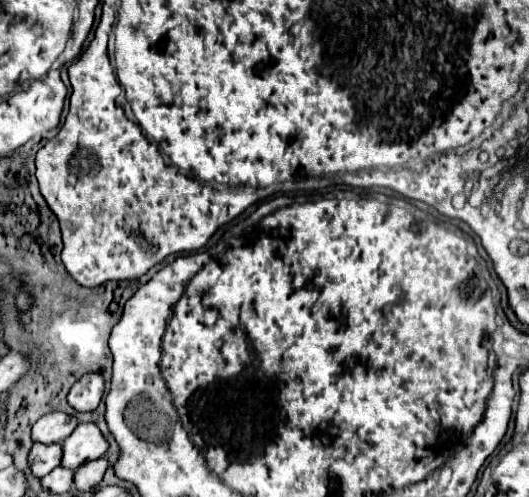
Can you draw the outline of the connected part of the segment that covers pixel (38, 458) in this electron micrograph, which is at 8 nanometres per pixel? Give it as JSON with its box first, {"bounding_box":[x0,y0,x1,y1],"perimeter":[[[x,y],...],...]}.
{"bounding_box":[30,442,60,478],"perimeter":[[[60,442],[56,444],[34,444],[30,450],[30,468],[32,472],[42,478],[60,466]]]}

